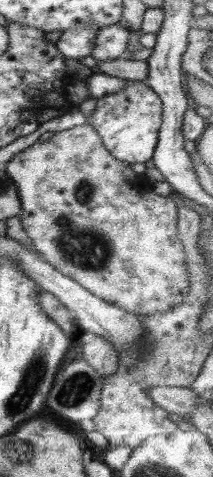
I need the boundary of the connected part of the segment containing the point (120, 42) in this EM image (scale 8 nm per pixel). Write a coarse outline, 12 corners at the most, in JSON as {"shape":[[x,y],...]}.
{"shape":[[117,23],[95,32],[89,56],[95,61],[120,59],[130,29]]}

